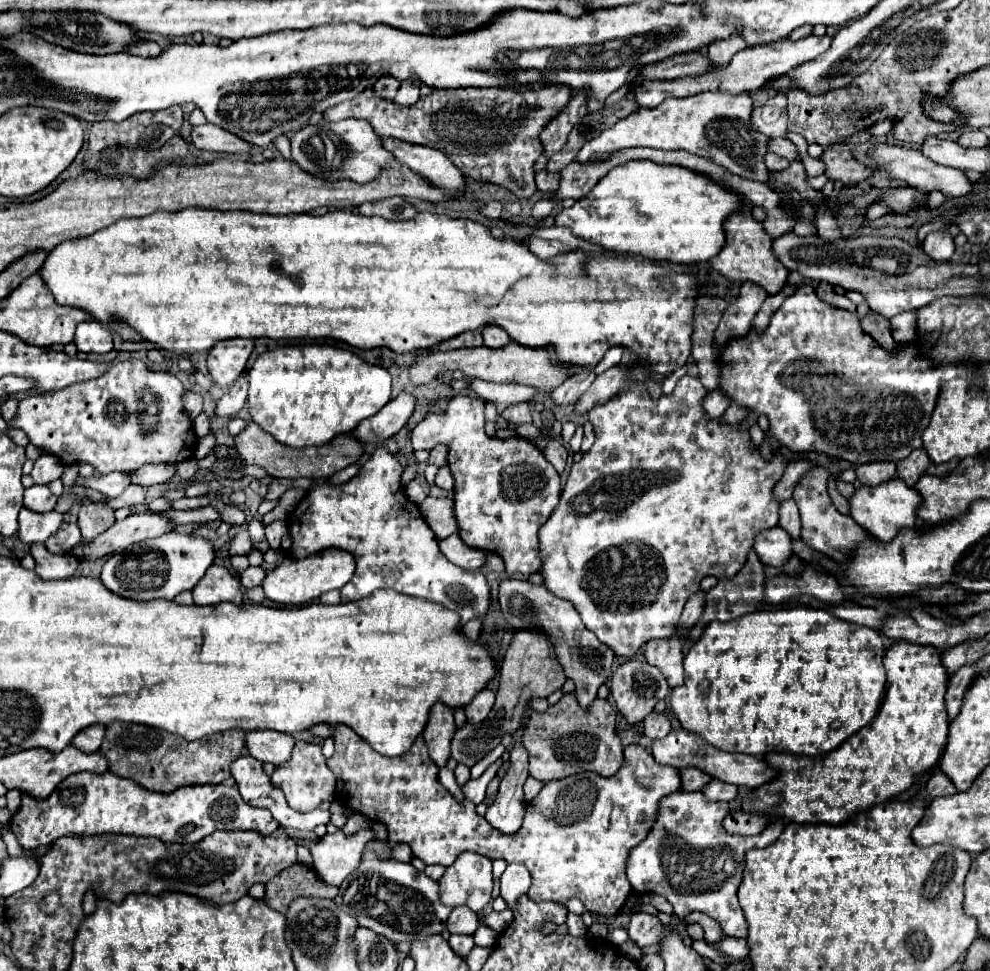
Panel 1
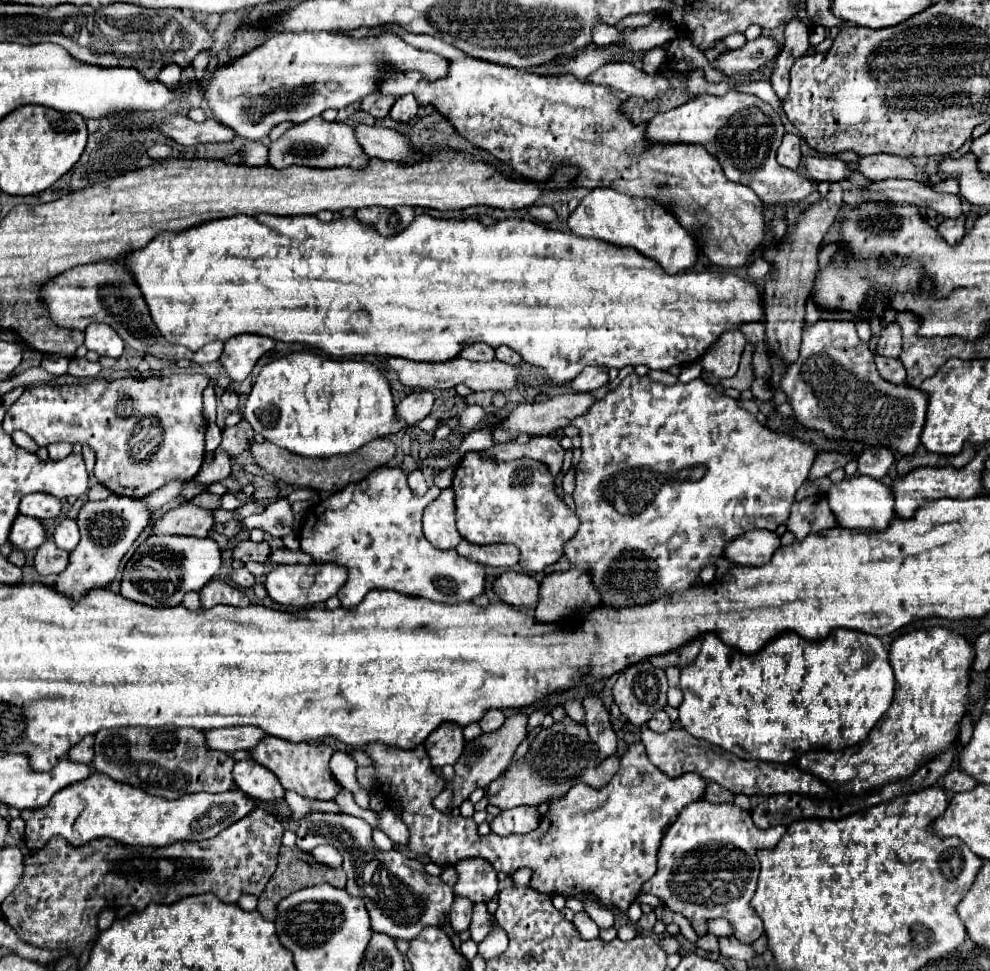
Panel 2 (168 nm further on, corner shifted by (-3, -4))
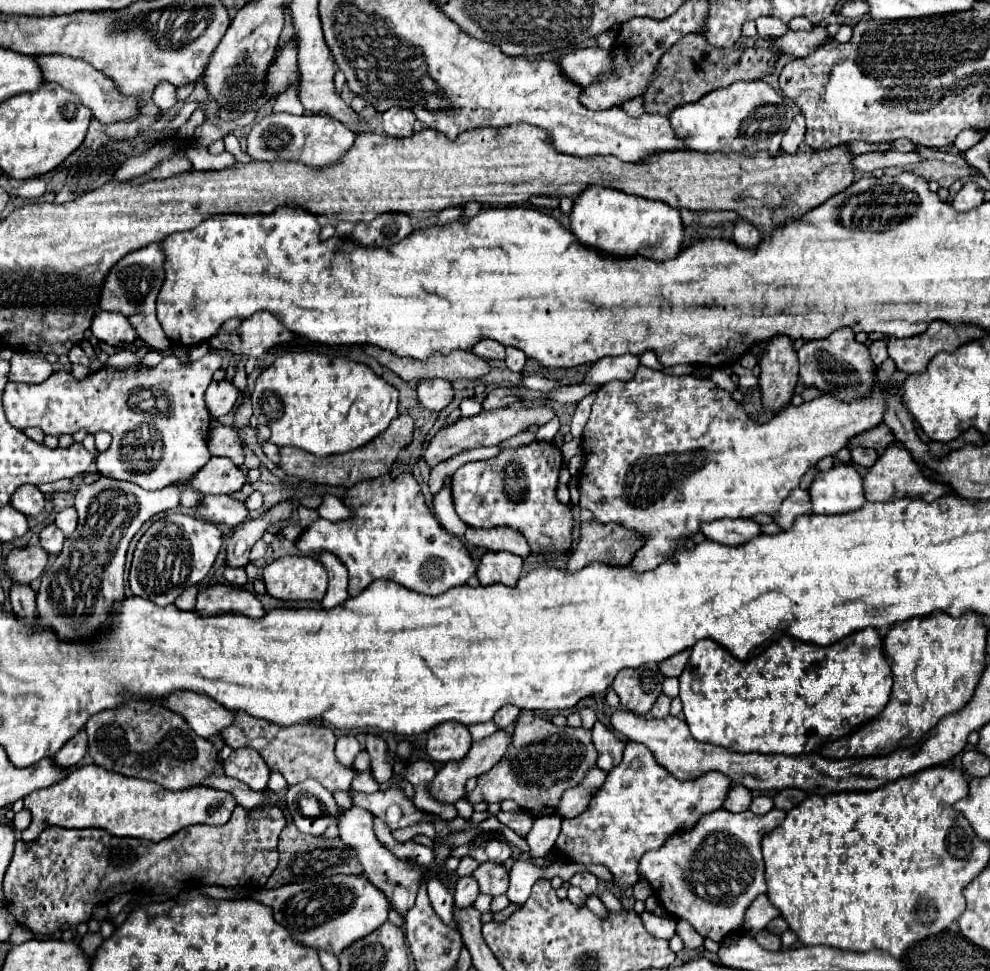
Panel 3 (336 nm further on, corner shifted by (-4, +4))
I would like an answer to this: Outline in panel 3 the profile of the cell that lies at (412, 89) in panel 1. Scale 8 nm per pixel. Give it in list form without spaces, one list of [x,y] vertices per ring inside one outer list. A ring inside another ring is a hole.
[[[392,107],[384,113],[384,131],[392,137],[408,137],[412,135],[412,125],[416,117],[412,109],[402,109],[402,107]]]

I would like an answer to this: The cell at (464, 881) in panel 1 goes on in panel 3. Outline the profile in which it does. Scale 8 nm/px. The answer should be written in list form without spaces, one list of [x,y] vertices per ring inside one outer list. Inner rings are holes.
[[[480,863],[472,877],[478,881],[480,893],[500,895],[508,889],[508,871],[504,865],[498,863]]]

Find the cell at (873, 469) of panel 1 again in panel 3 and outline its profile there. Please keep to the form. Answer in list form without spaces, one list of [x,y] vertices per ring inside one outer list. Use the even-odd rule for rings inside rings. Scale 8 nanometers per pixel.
[[[860,447],[860,449],[852,451],[852,463],[860,465],[860,467],[870,467],[876,463],[876,459],[878,459],[876,449],[862,449]]]

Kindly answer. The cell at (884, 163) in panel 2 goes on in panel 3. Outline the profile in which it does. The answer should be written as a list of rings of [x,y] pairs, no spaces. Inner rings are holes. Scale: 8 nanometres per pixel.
[[[916,147],[916,153],[922,155],[924,159],[920,163],[908,165],[904,169],[886,169],[888,175],[896,175],[900,171],[910,171],[926,181],[936,181],[940,187],[950,187],[956,179],[962,179],[970,175],[970,167],[962,161],[960,155],[954,153],[944,153],[938,149],[928,149],[928,147]]]

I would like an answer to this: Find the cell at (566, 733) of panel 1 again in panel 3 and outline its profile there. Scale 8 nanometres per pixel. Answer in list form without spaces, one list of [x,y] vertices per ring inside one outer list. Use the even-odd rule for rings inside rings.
[[[522,711],[520,717],[518,717],[518,723],[516,723],[516,729],[514,729],[514,735],[512,735],[512,743],[510,743],[506,755],[488,773],[478,777],[476,789],[472,793],[468,793],[466,799],[470,803],[480,803],[480,801],[500,803],[504,799],[512,799],[520,807],[526,807],[528,811],[532,811],[536,817],[552,815],[554,807],[558,805],[558,799],[560,799],[562,791],[566,791],[568,787],[578,785],[586,777],[586,773],[592,767],[596,767],[596,759],[598,759],[598,753],[596,753],[596,749],[592,745],[588,729],[584,729],[584,727],[570,727],[570,725],[556,727],[548,719],[536,717],[530,711]]]

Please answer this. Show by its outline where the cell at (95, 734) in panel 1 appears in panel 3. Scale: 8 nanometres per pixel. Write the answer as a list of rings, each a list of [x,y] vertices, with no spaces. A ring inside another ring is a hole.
[[[82,729],[80,733],[76,733],[76,737],[72,737],[64,745],[64,749],[60,749],[60,753],[56,753],[54,761],[62,767],[76,767],[82,761],[82,757],[86,755],[86,751],[88,751],[88,735]]]

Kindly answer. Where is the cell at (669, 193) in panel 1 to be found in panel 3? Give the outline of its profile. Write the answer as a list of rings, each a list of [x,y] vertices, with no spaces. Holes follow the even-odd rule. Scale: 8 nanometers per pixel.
[[[586,187],[576,199],[570,213],[570,229],[576,239],[588,247],[612,255],[642,255],[656,261],[666,261],[682,251],[684,225],[680,211],[662,203],[636,195],[626,195],[608,187]]]

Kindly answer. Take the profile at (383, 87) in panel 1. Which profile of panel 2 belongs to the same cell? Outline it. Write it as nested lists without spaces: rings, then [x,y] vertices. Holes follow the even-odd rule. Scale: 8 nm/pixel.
[[[373,93],[361,99],[361,111],[369,113],[375,119],[385,119],[389,115],[389,109],[393,107],[395,97],[391,95],[381,95],[381,93]]]

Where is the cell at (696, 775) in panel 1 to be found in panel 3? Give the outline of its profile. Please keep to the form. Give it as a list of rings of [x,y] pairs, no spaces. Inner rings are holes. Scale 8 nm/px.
[[[732,785],[726,795],[724,809],[732,811],[732,813],[740,813],[740,811],[748,809],[750,801],[752,801],[752,793],[748,789],[744,789],[742,785]]]

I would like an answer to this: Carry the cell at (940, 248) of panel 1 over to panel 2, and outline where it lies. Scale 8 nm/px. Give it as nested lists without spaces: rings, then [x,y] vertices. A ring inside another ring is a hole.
[[[959,215],[955,219],[945,219],[939,225],[939,233],[951,245],[955,245],[955,241],[961,241],[961,237],[965,235],[965,215]]]

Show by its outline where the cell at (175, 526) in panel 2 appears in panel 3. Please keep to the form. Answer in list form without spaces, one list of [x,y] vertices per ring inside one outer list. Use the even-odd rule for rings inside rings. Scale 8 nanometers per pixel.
[[[204,495],[202,501],[194,507],[194,513],[210,523],[236,527],[244,521],[248,509],[242,501],[236,501],[230,495]]]

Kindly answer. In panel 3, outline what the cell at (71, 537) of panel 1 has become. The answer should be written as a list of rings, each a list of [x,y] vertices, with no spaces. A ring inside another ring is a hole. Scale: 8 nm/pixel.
[[[68,507],[68,509],[64,509],[64,511],[60,511],[58,515],[56,515],[56,527],[66,535],[66,537],[70,537],[72,533],[74,533],[74,529],[76,529],[76,523],[78,523],[78,515],[76,515],[76,509],[74,507]]]

